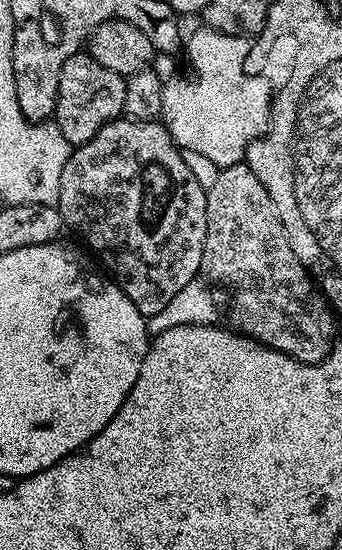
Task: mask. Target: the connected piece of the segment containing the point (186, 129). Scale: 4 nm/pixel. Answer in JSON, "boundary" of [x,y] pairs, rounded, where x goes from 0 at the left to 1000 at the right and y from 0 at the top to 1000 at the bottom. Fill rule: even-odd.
{"boundary":[[[605,47],[582,49],[553,73],[547,67],[538,80],[538,100],[561,120],[561,138],[520,135],[497,144],[488,140],[471,155],[468,218],[520,269],[599,282],[643,307],[667,305],[705,296],[731,256],[757,253],[778,242],[792,224],[795,160],[769,140],[728,136],[713,127],[716,102],[734,82],[728,67],[667,64]]]}

